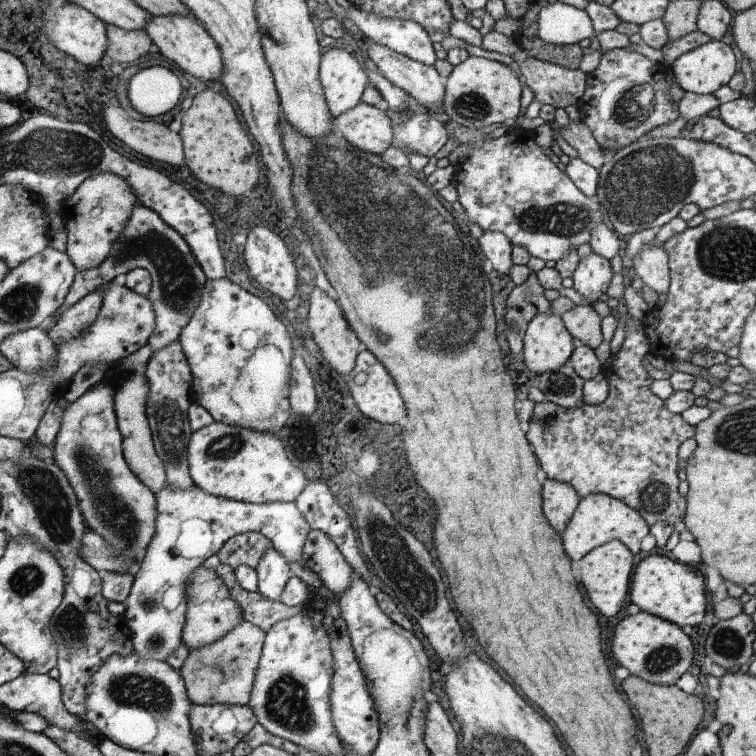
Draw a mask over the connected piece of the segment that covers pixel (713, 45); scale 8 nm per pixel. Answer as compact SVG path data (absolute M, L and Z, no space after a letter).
M710 41L679 56L672 63L672 71L685 92L707 95L730 82L738 61L730 45Z

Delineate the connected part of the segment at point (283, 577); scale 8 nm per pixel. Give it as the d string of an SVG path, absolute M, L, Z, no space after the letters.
M273 546L264 552L264 556L258 562L255 570L258 592L268 600L280 601L287 588L288 580L290 580L287 560Z

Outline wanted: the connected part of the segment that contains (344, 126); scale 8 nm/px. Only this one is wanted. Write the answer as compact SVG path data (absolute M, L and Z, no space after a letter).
M364 102L336 117L336 131L362 152L383 154L395 138L386 111Z

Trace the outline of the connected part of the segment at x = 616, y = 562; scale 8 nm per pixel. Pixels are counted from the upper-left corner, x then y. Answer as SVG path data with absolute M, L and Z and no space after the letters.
M620 540L606 542L580 560L580 582L590 595L596 610L600 610L600 614L610 618L624 608L628 588L631 588L634 576L632 570L634 570L632 552Z

